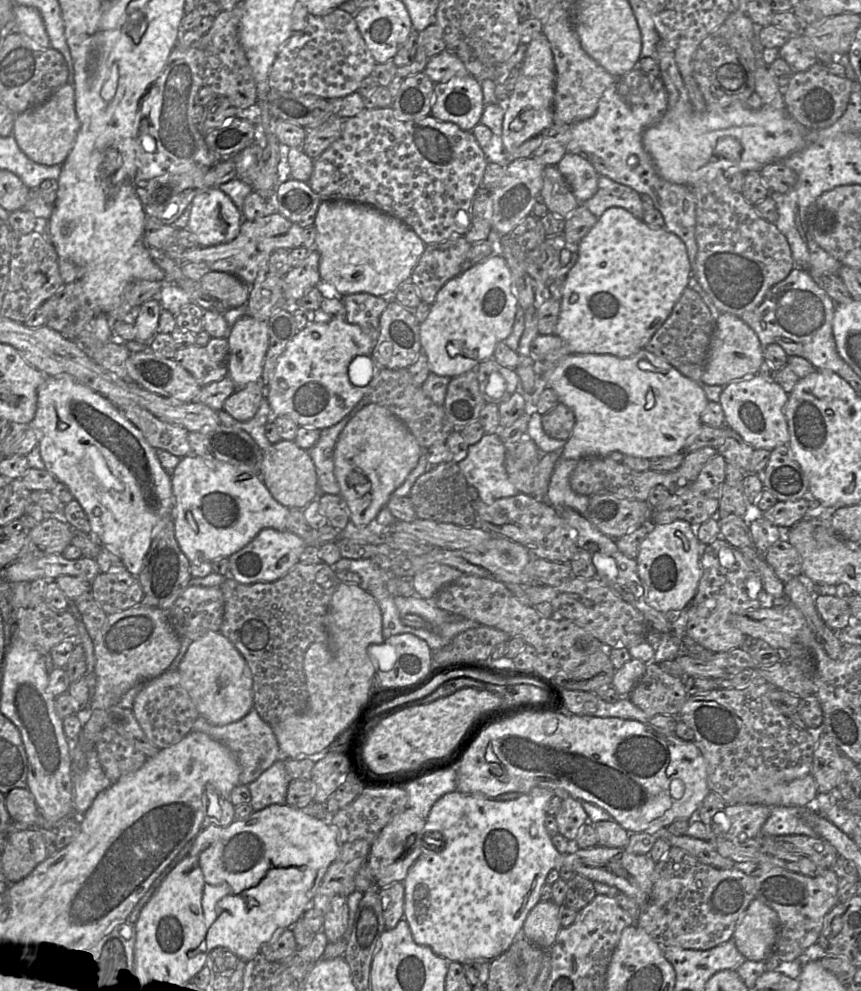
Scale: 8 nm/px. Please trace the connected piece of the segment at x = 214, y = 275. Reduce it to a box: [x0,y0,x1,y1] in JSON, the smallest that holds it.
[199,271,250,308]

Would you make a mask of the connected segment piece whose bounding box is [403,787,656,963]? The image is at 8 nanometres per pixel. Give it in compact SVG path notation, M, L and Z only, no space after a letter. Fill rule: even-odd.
M534 787L517 799L500 801L482 794L466 794L456 790L434 803L427 817L424 834L439 831L443 841L435 844L437 849L426 849L410 867L403 881L403 918L417 944L430 947L437 955L459 963L476 958L498 957L522 934L524 921L532 908L541 901L546 878L555 868L571 868L593 882L614 886L640 907L647 902L656 866L649 854L636 855L627 852L625 848L600 845L588 849L574 846L565 854L557 851L544 825L547 804L554 795L548 788Z

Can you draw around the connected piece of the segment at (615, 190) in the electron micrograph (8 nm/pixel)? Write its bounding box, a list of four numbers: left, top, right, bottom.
[580,175,645,220]

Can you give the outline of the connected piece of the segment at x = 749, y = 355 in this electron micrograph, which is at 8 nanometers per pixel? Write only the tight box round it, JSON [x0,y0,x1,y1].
[702,312,764,386]

